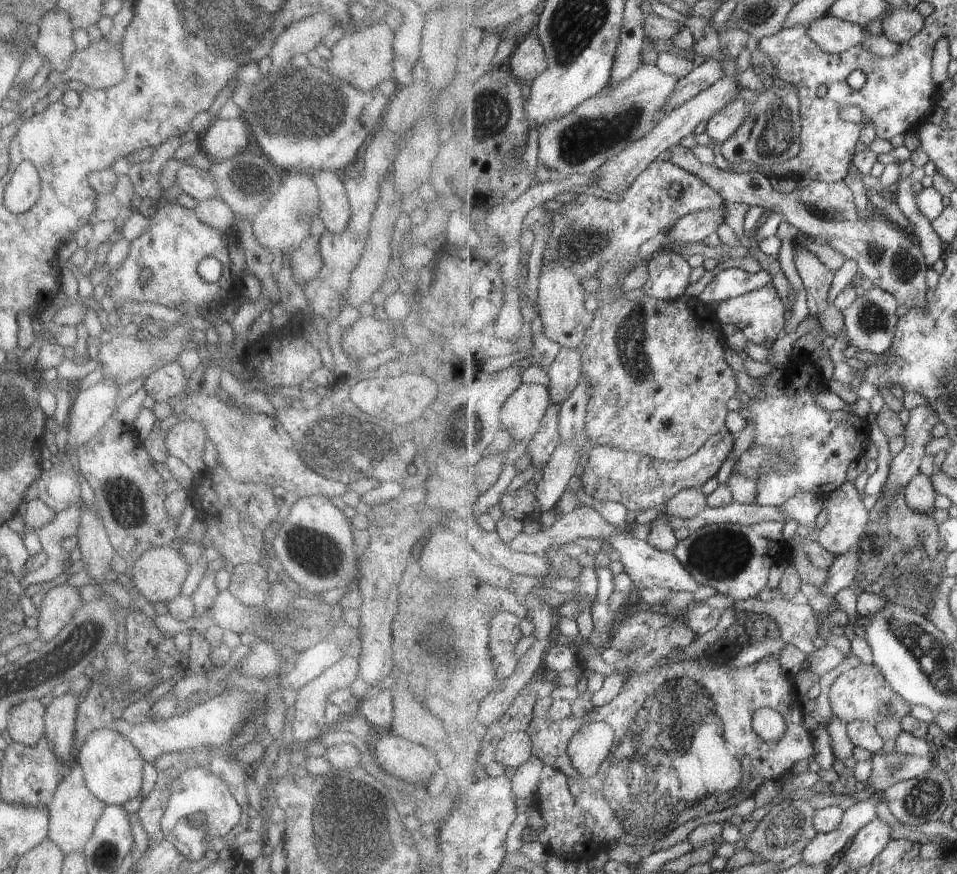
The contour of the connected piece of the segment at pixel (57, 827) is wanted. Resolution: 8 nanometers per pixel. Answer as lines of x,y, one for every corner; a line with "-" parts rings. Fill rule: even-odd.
70,761
63,778
57,784
53,796
47,804
48,831
47,838
53,842
61,852
66,855
81,851
85,842
91,836
94,824
100,817
101,811
105,808
104,802
95,798
84,783
81,767
77,762

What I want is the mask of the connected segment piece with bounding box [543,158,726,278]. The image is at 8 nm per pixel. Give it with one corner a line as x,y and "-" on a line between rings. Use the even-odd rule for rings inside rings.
664,158
653,161
621,196
618,201
613,201
581,193
574,201
564,204
558,211
553,212
552,229
543,251
546,264
561,263
579,278
598,278
604,263
612,261
617,256
621,256
623,261
628,261
629,265
635,263
635,259
639,259
638,248
658,234
667,236
668,232
689,213
710,211
726,205
724,198
713,187
687,169
-
677,183
681,186
682,195
677,199
671,198
669,186

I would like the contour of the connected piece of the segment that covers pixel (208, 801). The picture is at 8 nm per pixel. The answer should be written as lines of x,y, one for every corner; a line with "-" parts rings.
197,767
180,772
171,781
170,795
160,818
160,829
164,840
170,842
181,854
187,854
187,846
185,844
179,844
179,840
171,834
171,828
177,824
179,818
191,816
197,810
207,810
209,814
215,814
215,826
219,828
219,824
221,824
221,830
223,832
229,830
229,828
233,828
233,825
242,814
240,806
229,793
227,785
209,770

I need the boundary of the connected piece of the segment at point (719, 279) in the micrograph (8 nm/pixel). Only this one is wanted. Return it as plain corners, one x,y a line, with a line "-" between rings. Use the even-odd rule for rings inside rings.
730,268
721,271
704,288
699,297
706,305
722,305
726,300
771,285
771,272
761,269
758,273
747,273

